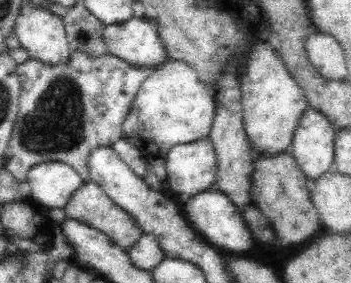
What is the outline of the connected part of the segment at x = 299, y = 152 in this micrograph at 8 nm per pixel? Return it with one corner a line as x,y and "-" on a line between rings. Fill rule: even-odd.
310,106
299,119
290,152
307,178
319,178
334,169
334,131
329,119

